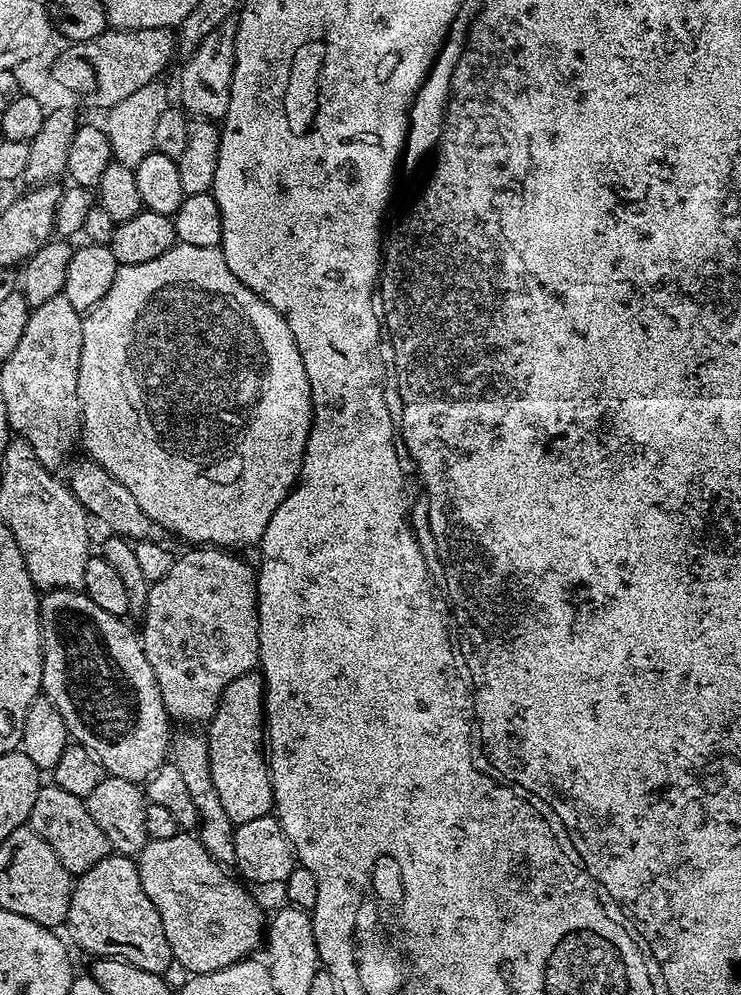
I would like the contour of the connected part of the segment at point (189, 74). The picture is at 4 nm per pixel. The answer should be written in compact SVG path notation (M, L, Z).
M230 17L226 19L222 24L218 25L214 30L210 32L202 40L202 42L197 46L195 51L193 51L185 60L187 60L186 64L182 68L182 72L180 74L180 98L182 102L180 102L181 107L193 117L201 118L201 119L208 119L213 122L220 122L223 121L225 114L228 112L229 108L229 96L230 96L230 86L233 82L233 72L234 72L234 62L236 61L236 34L237 34L237 26L239 21L235 17Z

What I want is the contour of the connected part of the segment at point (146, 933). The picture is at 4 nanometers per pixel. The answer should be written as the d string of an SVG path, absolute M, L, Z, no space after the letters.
M109 854L90 870L79 873L70 898L66 929L72 935L71 943L89 952L89 957L125 960L142 970L164 974L174 964L170 942L166 942L166 930L162 930L162 918L154 910L154 902L142 890L136 866L137 861L131 856Z

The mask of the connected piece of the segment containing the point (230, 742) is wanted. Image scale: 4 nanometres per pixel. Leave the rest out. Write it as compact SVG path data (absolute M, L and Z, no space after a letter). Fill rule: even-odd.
M253 670L246 672L234 678L234 682L230 682L220 695L220 701L216 707L216 712L212 719L207 721L206 735L208 738L208 749L210 750L210 778L214 778L214 790L218 790L218 799L222 802L222 807L226 810L226 818L230 818L233 825L245 824L246 822L254 822L254 818L262 818L269 815L273 811L272 803L272 775L268 769L268 758L266 755L266 721L264 718L264 677L259 671Z

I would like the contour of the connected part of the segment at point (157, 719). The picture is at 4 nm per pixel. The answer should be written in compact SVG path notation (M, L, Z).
M53 588L45 591L40 596L40 641L42 642L42 650L44 651L44 661L42 662L43 695L47 696L50 702L54 702L58 714L62 714L62 722L66 722L69 737L75 743L86 746L90 750L94 750L94 754L98 754L98 758L102 762L107 775L126 778L130 782L143 785L169 759L170 741L174 735L174 728L171 728L173 725L170 723L166 706L162 702L158 678L154 674L150 662L146 662L146 654L144 653L144 647L140 644L139 635L137 635L131 626L133 627L127 619L110 614L107 610L102 610L102 606L96 605L95 602L90 602L90 598L83 590Z

